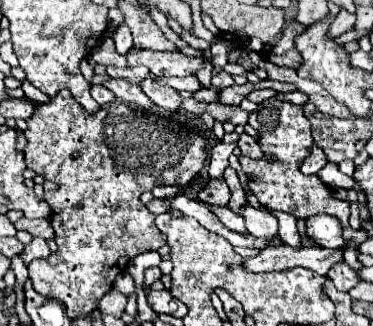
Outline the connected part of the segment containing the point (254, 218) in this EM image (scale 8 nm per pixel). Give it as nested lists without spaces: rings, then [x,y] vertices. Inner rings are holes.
[[[246,205],[242,209],[242,215],[244,215],[246,229],[250,231],[250,235],[268,239],[270,247],[284,245],[282,239],[280,239],[280,235],[278,235],[278,219],[274,215],[268,215],[268,213],[264,213],[260,209],[254,209],[250,205]]]

